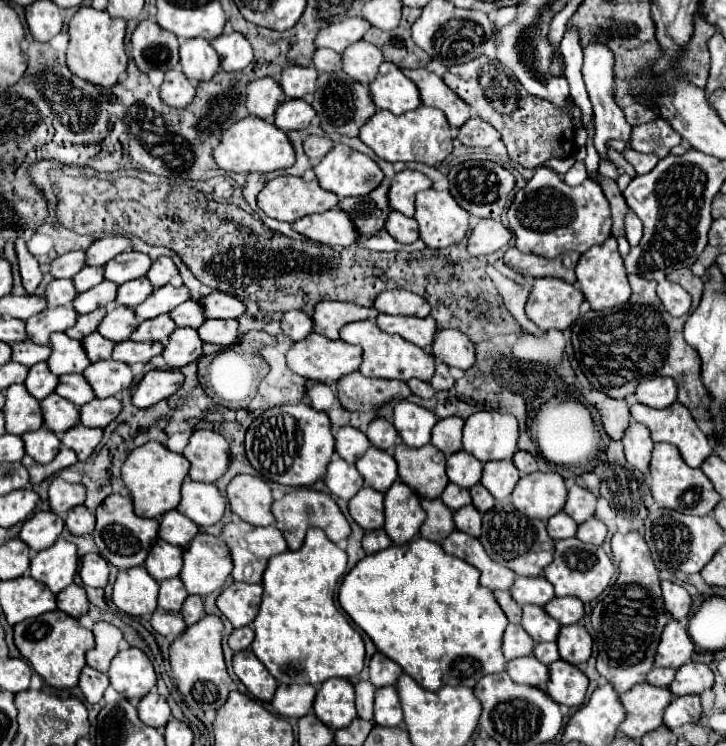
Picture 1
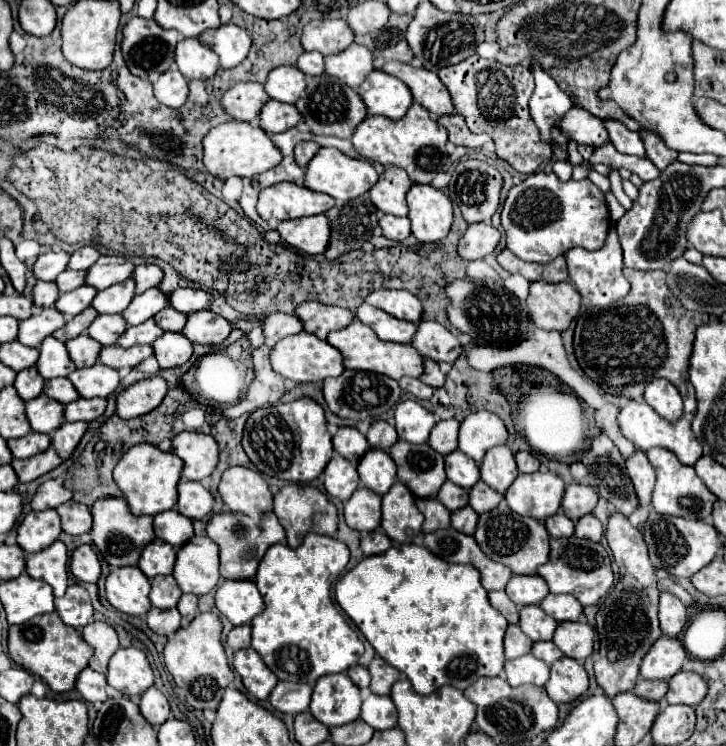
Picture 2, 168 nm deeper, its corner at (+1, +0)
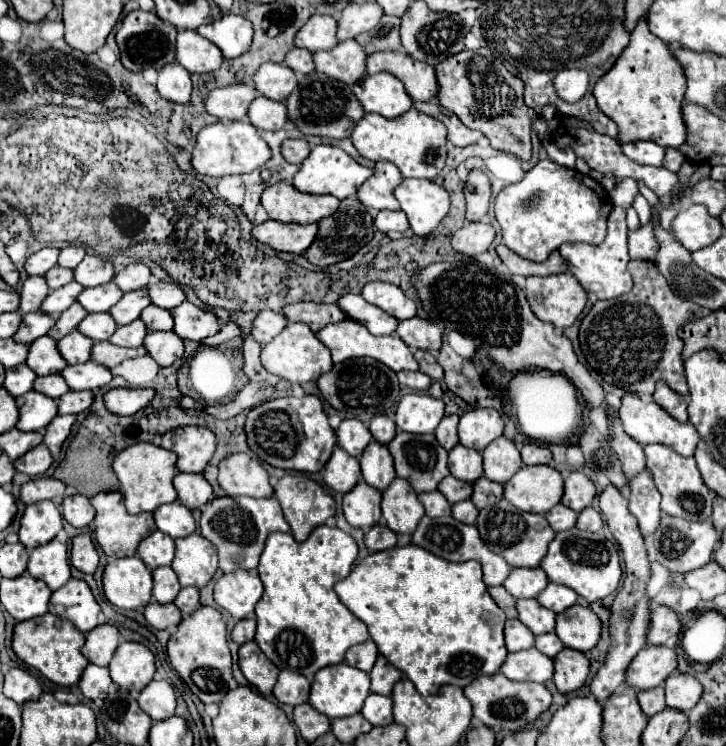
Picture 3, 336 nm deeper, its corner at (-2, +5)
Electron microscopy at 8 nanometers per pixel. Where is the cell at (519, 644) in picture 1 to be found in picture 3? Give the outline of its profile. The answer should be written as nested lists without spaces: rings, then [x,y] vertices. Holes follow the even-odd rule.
[[[508,619],[506,627],[504,627],[504,639],[506,639],[506,649],[510,653],[516,653],[516,651],[522,651],[522,649],[530,649],[534,645],[536,637],[518,619]]]

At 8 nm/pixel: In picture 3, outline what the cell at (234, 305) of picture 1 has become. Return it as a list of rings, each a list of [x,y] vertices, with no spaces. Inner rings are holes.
[[[158,281],[156,285],[148,285],[146,291],[148,291],[152,305],[162,307],[162,309],[174,309],[176,305],[180,305],[186,299],[184,291],[176,283]]]

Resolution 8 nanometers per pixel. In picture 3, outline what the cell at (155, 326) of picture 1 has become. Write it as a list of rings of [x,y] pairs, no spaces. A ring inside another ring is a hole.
[[[140,319],[128,323],[128,325],[122,325],[116,329],[116,333],[110,337],[110,343],[112,345],[118,345],[118,347],[140,347],[144,337],[146,337],[146,325],[140,323]]]

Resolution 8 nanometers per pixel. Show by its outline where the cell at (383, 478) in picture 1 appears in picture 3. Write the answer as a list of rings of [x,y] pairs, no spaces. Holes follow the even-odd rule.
[[[378,441],[368,443],[368,447],[364,449],[364,455],[360,457],[360,467],[362,467],[364,481],[378,491],[384,491],[396,477],[392,455],[388,447]]]

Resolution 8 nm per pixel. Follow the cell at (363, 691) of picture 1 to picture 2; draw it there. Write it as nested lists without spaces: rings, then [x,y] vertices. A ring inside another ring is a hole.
[[[351,666],[349,670],[347,670],[347,674],[349,674],[349,678],[361,688],[361,690],[369,690],[369,672],[367,672],[367,668],[363,668],[363,666]]]

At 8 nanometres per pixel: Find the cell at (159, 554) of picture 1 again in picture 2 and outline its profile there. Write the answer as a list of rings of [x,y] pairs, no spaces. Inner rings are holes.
[[[155,538],[151,544],[147,544],[147,548],[141,552],[141,558],[139,558],[139,568],[141,568],[141,572],[149,578],[149,580],[153,580],[155,576],[159,576],[159,574],[173,574],[173,564],[175,564],[175,554],[177,554],[177,550],[171,546],[171,544],[167,544],[167,542],[163,542],[163,540],[159,540],[159,538]]]

